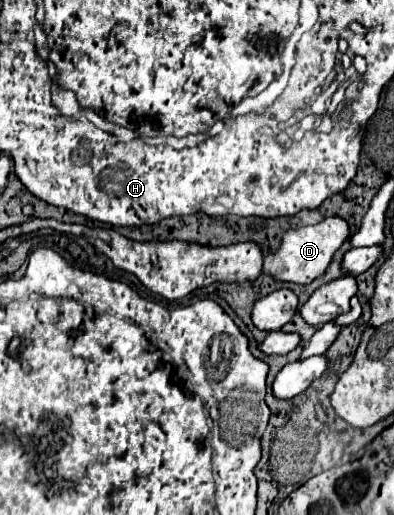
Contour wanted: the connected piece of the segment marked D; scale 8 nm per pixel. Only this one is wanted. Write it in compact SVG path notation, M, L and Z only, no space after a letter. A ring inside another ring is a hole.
M328 216L316 226L292 228L282 236L282 244L280 244L278 252L264 258L264 272L272 274L274 278L284 280L284 282L310 284L312 280L324 276L324 272L328 270L334 254L348 240L348 236L350 236L350 226L340 216Z

